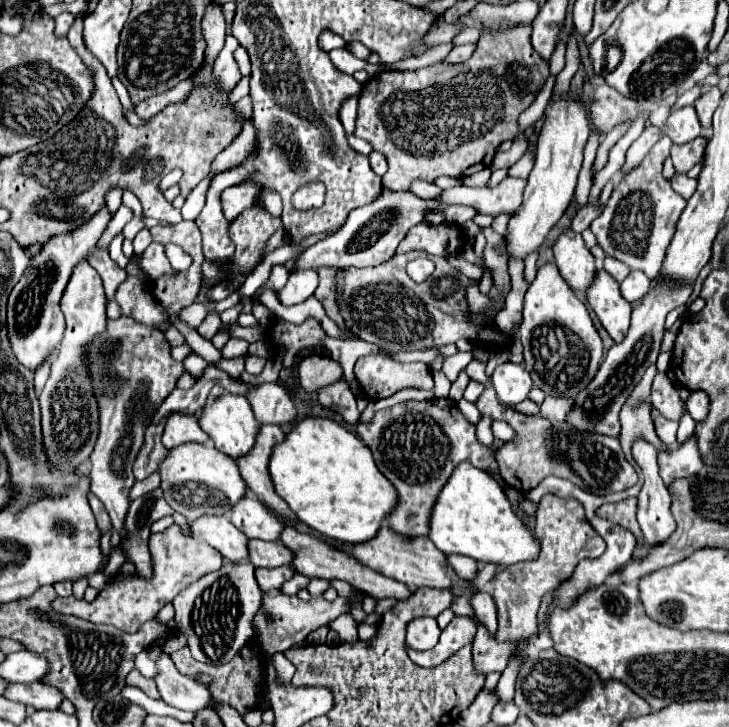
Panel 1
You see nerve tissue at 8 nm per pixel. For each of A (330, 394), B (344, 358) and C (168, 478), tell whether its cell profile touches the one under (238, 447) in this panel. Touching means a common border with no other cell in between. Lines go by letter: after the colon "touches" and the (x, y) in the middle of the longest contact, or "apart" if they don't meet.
A: apart
B: apart
C: touches (221, 451)

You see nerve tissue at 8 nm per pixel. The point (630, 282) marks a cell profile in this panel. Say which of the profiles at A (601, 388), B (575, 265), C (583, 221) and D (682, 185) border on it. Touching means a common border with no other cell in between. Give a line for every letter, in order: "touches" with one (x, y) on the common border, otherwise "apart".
A: touches (643, 295)
B: apart
C: apart
D: apart

